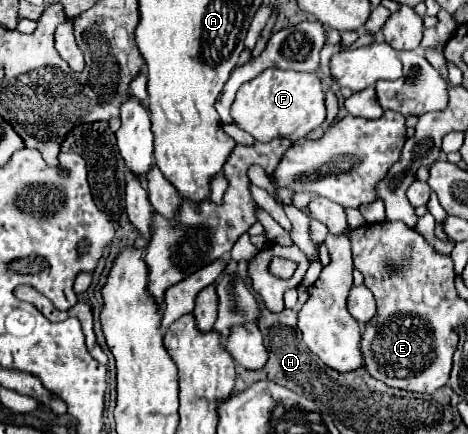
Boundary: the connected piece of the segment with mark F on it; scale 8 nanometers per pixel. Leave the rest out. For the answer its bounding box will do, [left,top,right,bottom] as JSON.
[232,69,326,143]

